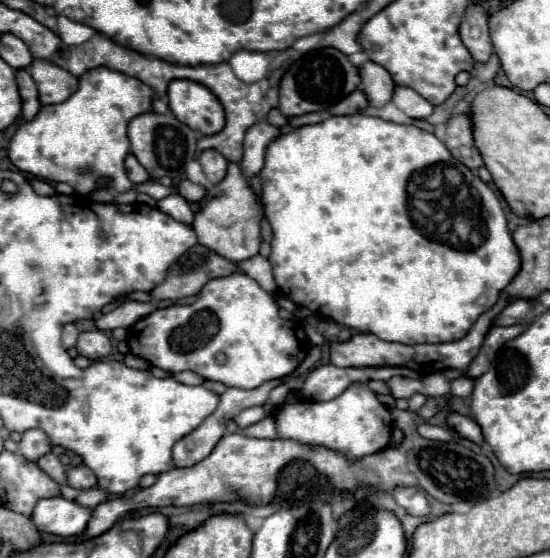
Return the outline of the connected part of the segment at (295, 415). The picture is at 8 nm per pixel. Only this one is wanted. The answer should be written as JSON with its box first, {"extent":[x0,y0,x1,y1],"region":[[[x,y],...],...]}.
{"extent":[275,383,391,461],"region":[[[353,383],[345,393],[331,401],[295,401],[285,403],[275,415],[279,439],[293,439],[307,445],[325,445],[341,451],[357,461],[389,447],[391,441],[391,413],[381,405],[365,383]]]}

